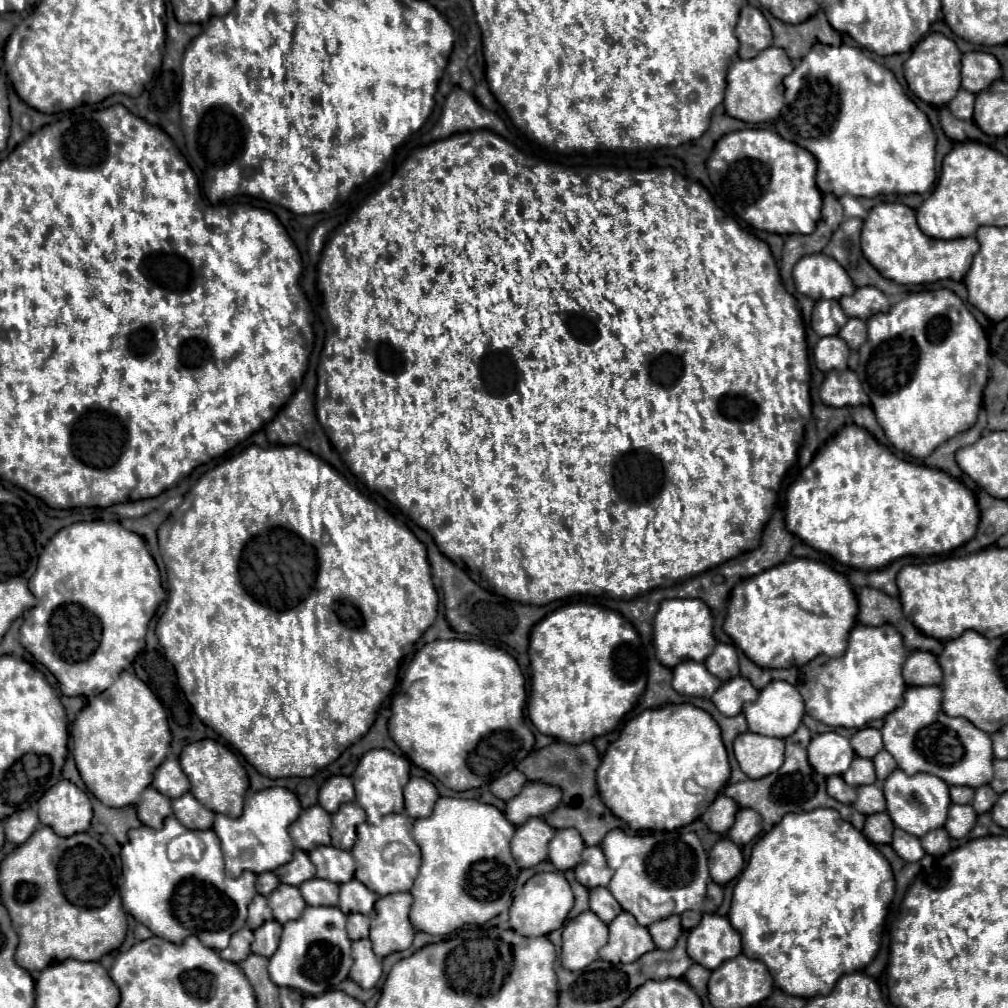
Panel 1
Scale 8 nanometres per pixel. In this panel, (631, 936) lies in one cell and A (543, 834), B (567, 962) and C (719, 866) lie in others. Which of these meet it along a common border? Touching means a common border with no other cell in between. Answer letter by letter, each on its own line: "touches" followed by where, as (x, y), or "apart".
A: apart
B: touches (604, 942)
C: apart

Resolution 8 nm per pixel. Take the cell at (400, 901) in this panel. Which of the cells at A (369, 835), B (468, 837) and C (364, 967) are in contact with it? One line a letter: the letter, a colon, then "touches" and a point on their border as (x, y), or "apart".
A: touches (394, 892)
B: touches (410, 912)
C: touches (373, 949)

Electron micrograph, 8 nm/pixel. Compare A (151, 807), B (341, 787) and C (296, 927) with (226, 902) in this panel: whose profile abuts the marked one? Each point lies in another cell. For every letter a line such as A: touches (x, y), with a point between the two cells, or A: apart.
A: touches (159, 825)
B: apart
C: apart

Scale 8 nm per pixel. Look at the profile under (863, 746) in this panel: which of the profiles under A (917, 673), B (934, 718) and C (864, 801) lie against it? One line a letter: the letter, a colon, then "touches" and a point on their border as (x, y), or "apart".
A: apart
B: touches (882, 739)
C: apart

